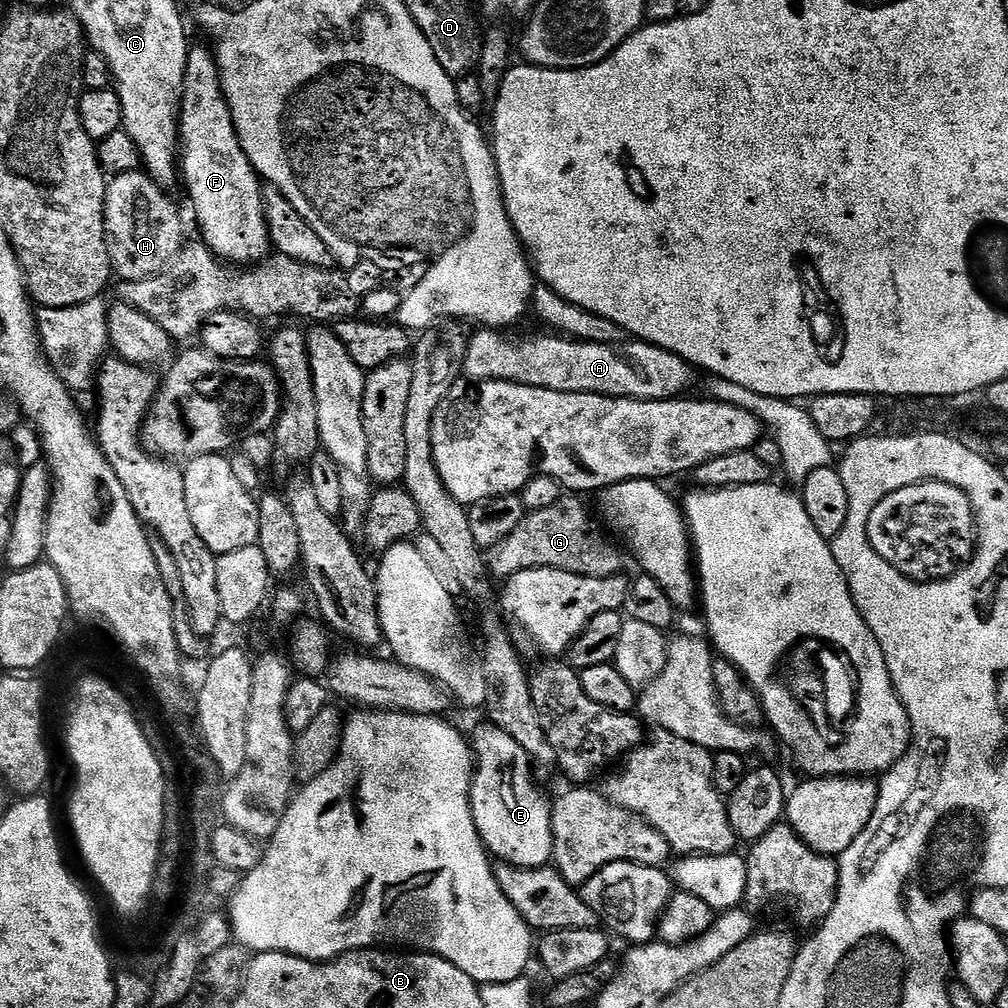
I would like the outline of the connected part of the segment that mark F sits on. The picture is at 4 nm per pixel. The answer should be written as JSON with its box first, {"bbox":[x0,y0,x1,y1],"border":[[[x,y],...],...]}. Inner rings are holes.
{"bbox":[179,46,270,266],"border":[[[192,46],[188,50],[184,97],[180,103],[179,143],[182,145],[182,182],[184,180],[188,186],[188,196],[192,199],[193,210],[196,211],[196,224],[200,227],[199,239],[221,261],[229,265],[240,264],[232,266],[251,266],[260,263],[270,252],[268,223],[264,217],[262,181],[242,150],[236,127],[232,122],[232,111],[225,104],[224,94],[220,90],[220,77],[213,53],[205,48]]]}

